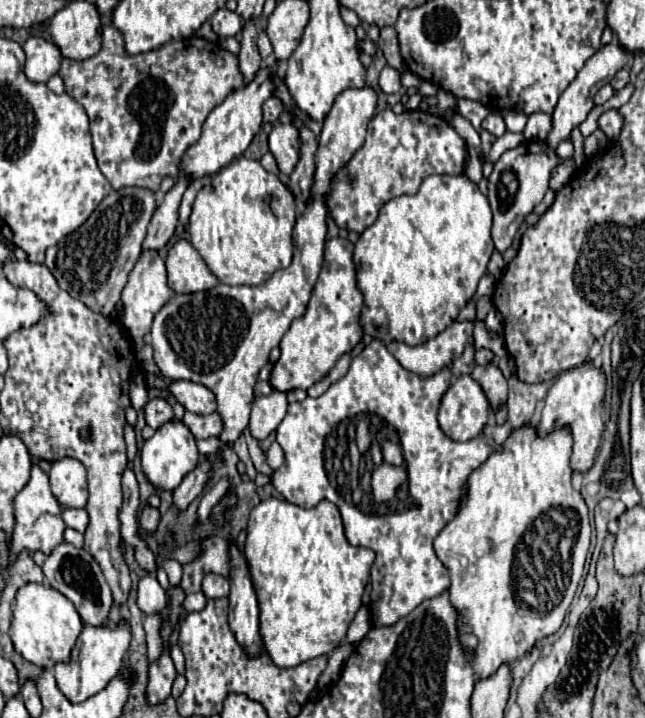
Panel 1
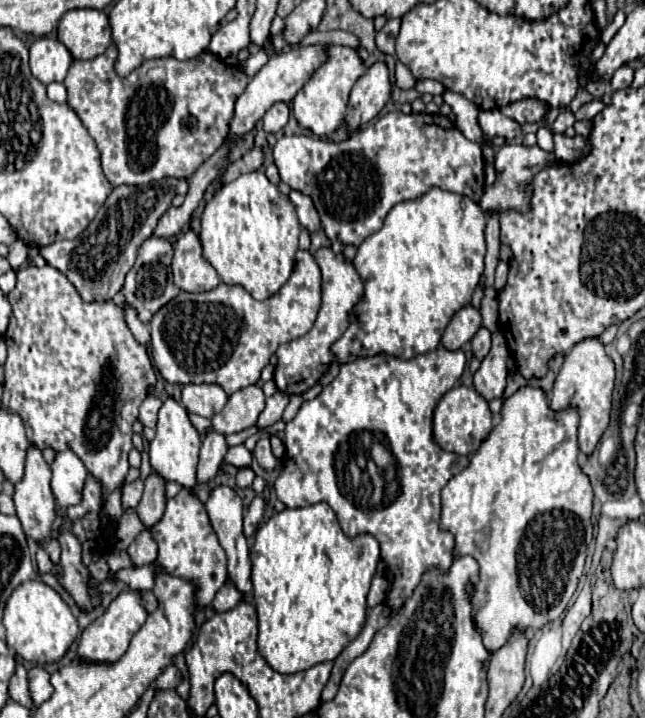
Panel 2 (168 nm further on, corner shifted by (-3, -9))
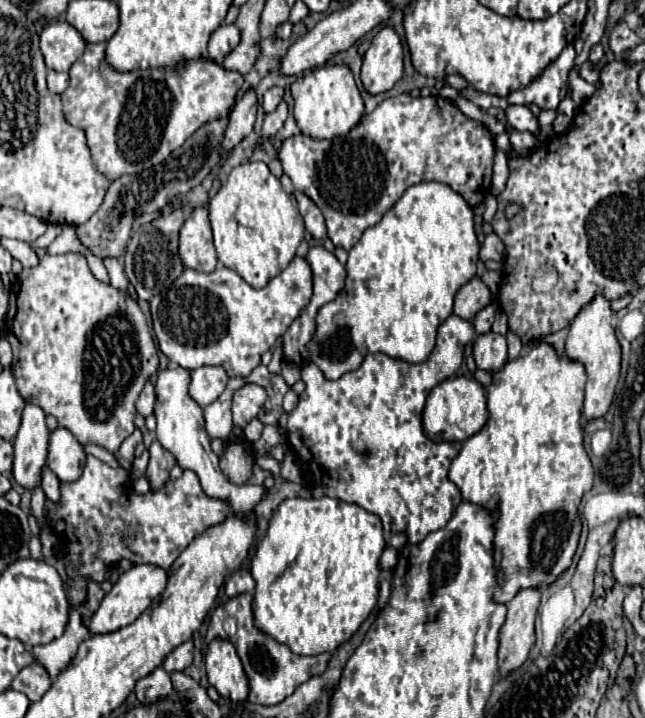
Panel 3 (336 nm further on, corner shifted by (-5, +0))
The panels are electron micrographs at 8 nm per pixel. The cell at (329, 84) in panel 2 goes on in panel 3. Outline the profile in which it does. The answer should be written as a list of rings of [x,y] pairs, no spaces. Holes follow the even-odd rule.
[[[324,66],[308,76],[298,78],[290,88],[294,96],[296,124],[302,134],[312,136],[314,140],[334,138],[350,132],[364,114],[364,100],[348,66]]]

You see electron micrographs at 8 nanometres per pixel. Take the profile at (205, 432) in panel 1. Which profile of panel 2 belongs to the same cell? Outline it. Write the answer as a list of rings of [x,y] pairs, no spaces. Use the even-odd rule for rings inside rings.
[[[256,385],[244,387],[232,395],[232,399],[218,415],[212,417],[212,429],[222,435],[244,431],[256,425],[264,407],[266,407],[266,397],[262,389]]]

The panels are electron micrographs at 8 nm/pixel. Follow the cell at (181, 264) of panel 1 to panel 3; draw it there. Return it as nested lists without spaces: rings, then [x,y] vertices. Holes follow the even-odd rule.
[[[194,208],[180,228],[180,258],[186,268],[212,272],[218,264],[206,208]]]

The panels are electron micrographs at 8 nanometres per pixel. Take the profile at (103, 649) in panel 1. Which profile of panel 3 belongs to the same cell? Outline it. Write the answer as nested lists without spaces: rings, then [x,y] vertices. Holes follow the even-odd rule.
[[[154,564],[132,566],[128,572],[124,572],[118,578],[118,582],[112,586],[112,590],[104,596],[100,608],[96,610],[96,614],[92,618],[90,632],[92,634],[106,634],[106,632],[114,632],[118,628],[132,624],[152,604],[152,598],[156,598],[160,592],[164,592],[166,582],[168,582],[168,572],[160,566],[154,566]]]

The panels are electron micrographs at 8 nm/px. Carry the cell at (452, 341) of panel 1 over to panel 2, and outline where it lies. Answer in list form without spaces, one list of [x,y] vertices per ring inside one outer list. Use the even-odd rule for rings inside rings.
[[[472,305],[460,309],[450,325],[446,327],[444,335],[442,335],[442,347],[450,349],[450,351],[458,351],[462,349],[472,337],[474,333],[482,327],[482,319],[480,319],[480,311],[474,309]]]

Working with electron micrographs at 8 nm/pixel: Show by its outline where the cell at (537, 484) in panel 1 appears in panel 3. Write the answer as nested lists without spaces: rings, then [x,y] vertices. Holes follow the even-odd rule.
[[[530,342],[528,354],[508,360],[498,372],[492,372],[492,384],[486,388],[490,418],[480,432],[462,444],[460,454],[452,460],[448,478],[460,488],[462,500],[490,510],[498,506],[494,538],[494,564],[498,570],[496,602],[510,602],[522,588],[546,588],[572,562],[582,526],[578,506],[586,490],[592,488],[594,478],[580,426],[584,384],[586,370],[580,362],[560,356],[546,342]]]

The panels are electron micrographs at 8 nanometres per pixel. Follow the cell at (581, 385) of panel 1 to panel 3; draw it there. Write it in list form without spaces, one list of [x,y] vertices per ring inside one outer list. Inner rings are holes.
[[[596,294],[572,320],[568,340],[566,340],[566,356],[572,360],[578,360],[586,366],[588,382],[586,382],[586,398],[584,398],[584,416],[586,420],[600,418],[608,412],[614,388],[620,378],[620,344],[616,338],[616,330],[612,326],[612,308],[610,302]]]

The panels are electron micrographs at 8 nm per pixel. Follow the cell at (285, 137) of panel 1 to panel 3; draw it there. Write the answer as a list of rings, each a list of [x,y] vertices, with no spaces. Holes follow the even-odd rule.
[[[400,94],[378,104],[376,110],[366,114],[346,136],[314,140],[296,134],[284,140],[278,158],[294,190],[306,194],[324,214],[328,238],[334,246],[350,250],[362,232],[378,224],[384,212],[388,212],[410,186],[424,180],[448,184],[476,208],[490,194],[494,150],[494,138],[484,124],[464,116],[448,98],[412,98],[410,94]]]

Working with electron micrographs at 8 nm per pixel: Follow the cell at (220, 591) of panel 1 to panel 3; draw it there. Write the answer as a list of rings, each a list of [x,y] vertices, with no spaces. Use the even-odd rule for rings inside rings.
[[[242,568],[242,570],[236,570],[228,580],[226,580],[226,586],[224,586],[226,594],[230,598],[238,596],[238,594],[244,594],[244,592],[252,592],[254,590],[254,578],[250,574],[250,570]]]

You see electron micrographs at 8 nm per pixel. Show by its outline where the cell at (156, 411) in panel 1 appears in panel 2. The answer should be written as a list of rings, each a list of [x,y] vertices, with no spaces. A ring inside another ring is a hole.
[[[150,395],[150,397],[146,397],[144,399],[144,403],[140,405],[140,423],[144,425],[144,427],[156,427],[156,419],[158,419],[158,409],[162,407],[162,401],[158,399],[158,397],[154,397],[154,395]]]

